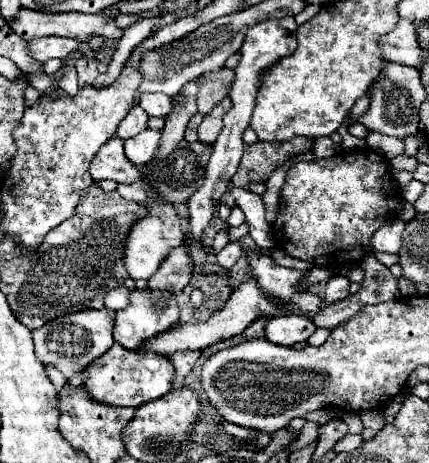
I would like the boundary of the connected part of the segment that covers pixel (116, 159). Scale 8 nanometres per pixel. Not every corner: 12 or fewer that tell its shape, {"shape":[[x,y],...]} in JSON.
{"shape":[[110,138],[94,156],[96,182],[132,184],[140,170],[124,154]]}

